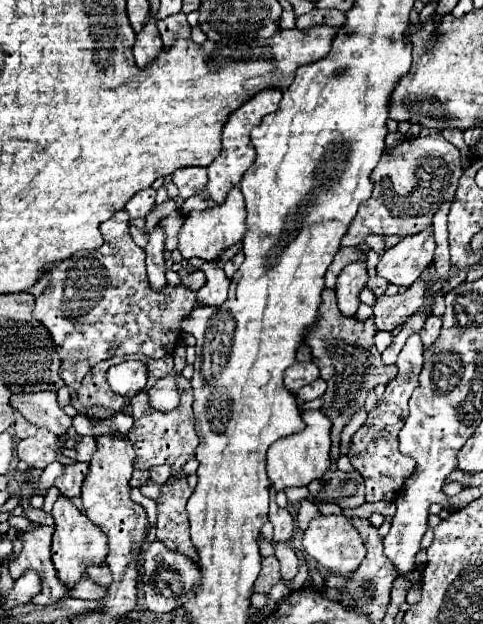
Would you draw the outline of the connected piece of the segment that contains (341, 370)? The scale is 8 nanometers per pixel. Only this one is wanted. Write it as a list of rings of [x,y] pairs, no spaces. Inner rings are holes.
[[[323,290],[323,302],[319,306],[319,318],[315,326],[305,334],[305,344],[313,352],[313,362],[319,366],[323,380],[327,382],[327,390],[323,394],[321,412],[331,420],[331,460],[339,458],[339,436],[343,426],[351,420],[355,412],[359,412],[365,404],[367,394],[377,384],[387,384],[395,378],[397,366],[383,364],[381,354],[373,344],[373,336],[377,332],[373,316],[367,320],[357,320],[355,316],[347,318],[339,314],[337,294],[335,290]]]

